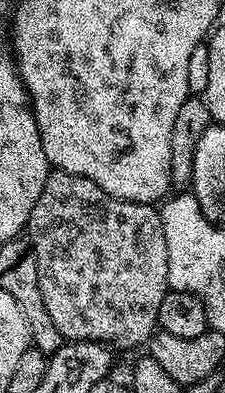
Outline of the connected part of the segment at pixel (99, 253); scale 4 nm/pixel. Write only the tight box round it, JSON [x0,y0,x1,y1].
[25,170,169,349]

